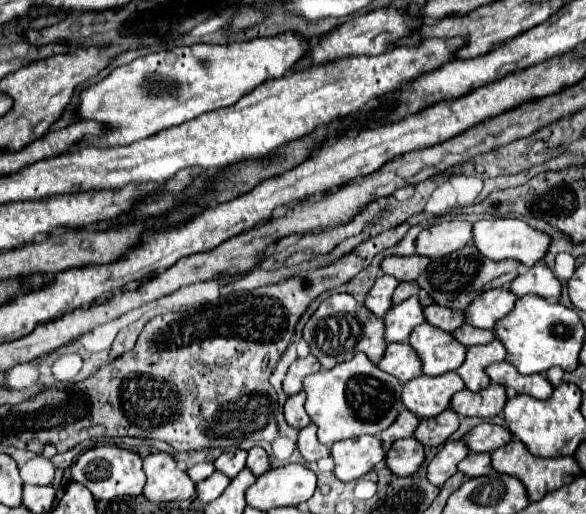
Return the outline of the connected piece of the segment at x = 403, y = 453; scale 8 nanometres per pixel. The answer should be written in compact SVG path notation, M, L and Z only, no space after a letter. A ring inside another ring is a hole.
M406 437L392 443L386 455L386 465L392 469L394 475L414 475L424 459L424 445L418 443L418 439L414 437Z

